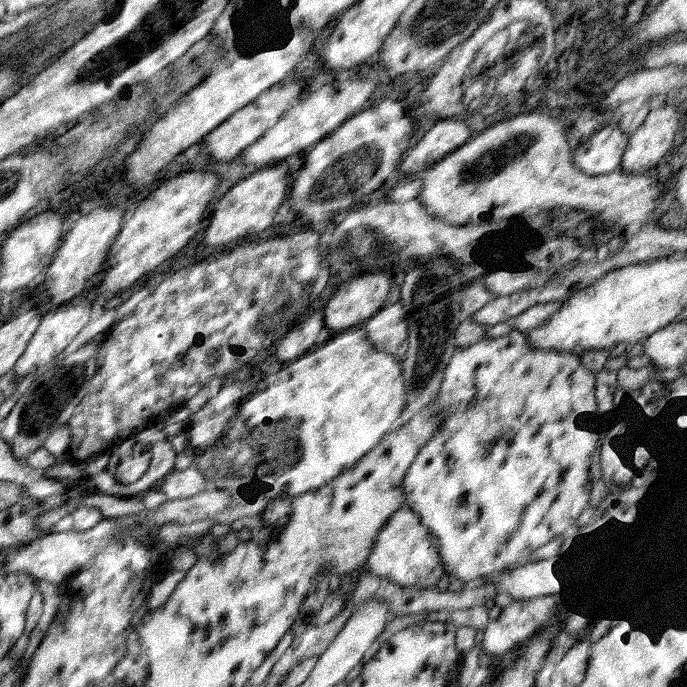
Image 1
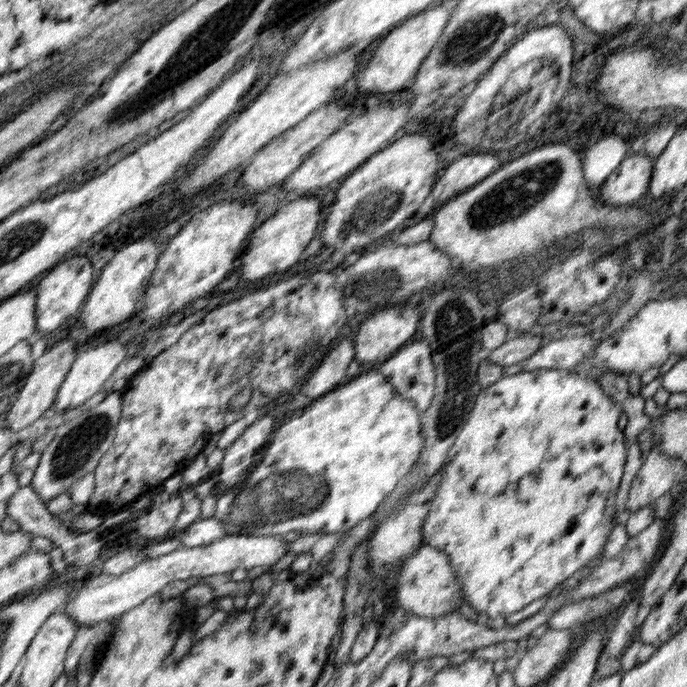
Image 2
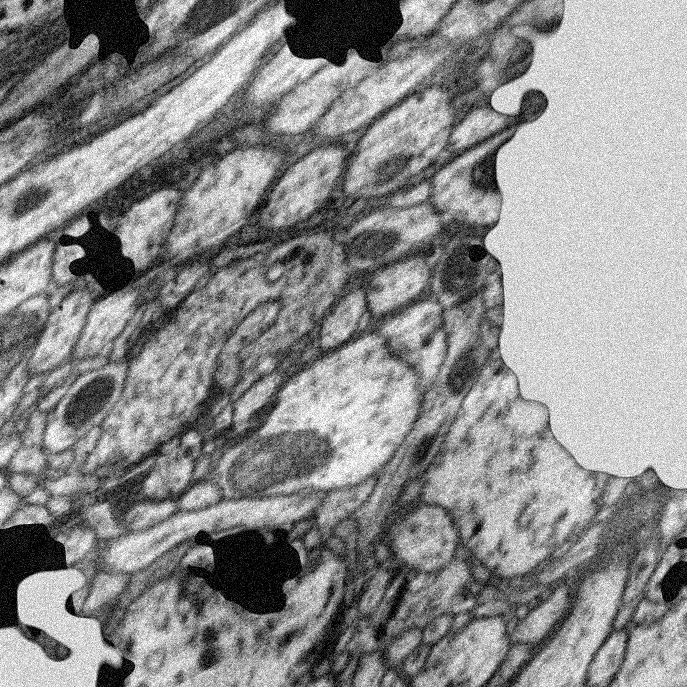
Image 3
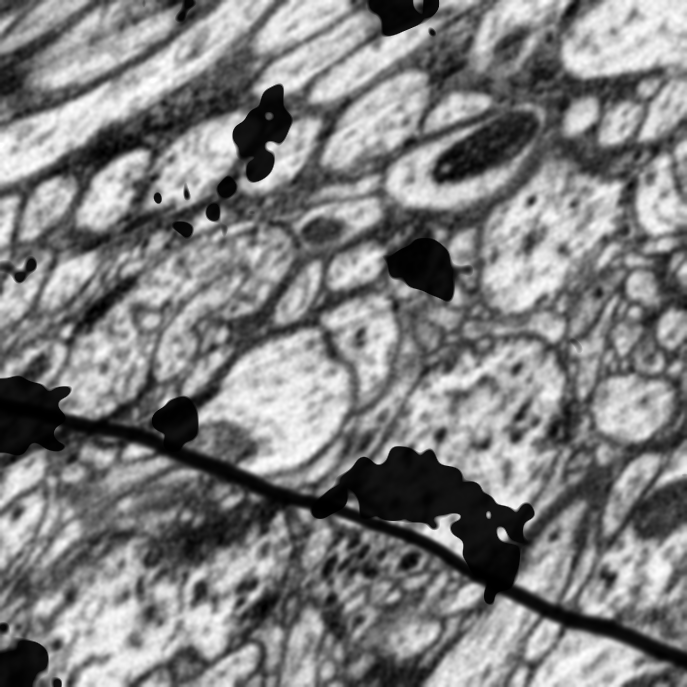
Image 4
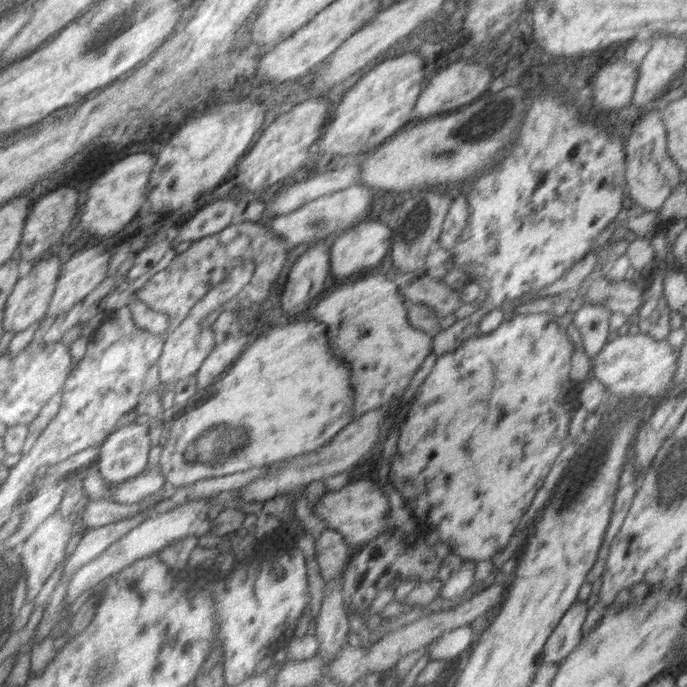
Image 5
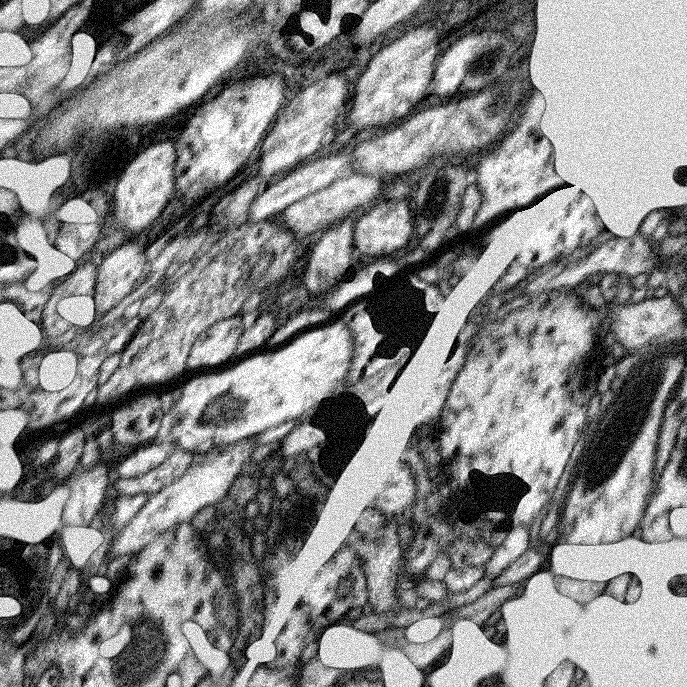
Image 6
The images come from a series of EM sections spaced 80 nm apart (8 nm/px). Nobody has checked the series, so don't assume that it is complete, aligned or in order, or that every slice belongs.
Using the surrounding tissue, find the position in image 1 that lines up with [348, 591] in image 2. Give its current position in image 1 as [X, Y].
[316, 550]

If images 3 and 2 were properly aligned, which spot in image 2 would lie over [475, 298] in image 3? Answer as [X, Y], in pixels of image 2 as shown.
[466, 340]

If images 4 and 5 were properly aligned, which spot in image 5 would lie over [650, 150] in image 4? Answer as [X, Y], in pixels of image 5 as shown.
[639, 121]

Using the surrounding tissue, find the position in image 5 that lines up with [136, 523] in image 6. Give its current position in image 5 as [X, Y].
[112, 553]

